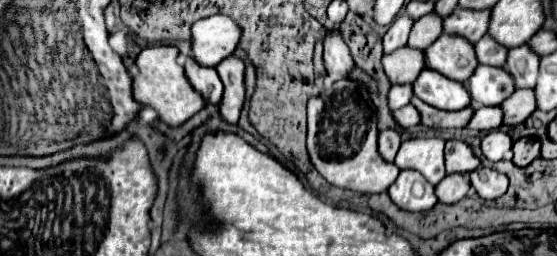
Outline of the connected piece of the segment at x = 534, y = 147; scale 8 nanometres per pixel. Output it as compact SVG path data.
M522 137L522 139L514 141L512 153L514 153L512 163L518 165L518 167L526 167L538 157L540 143L536 143L536 139L532 139L532 137Z

